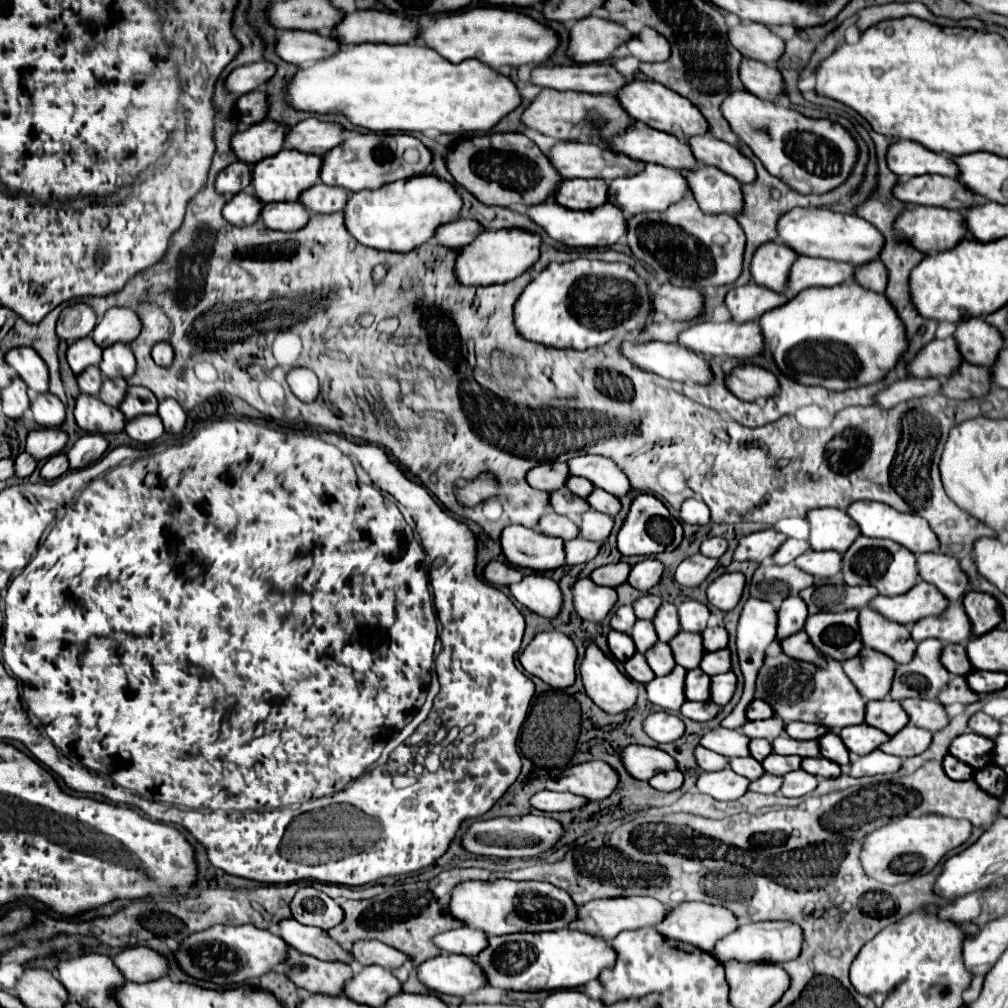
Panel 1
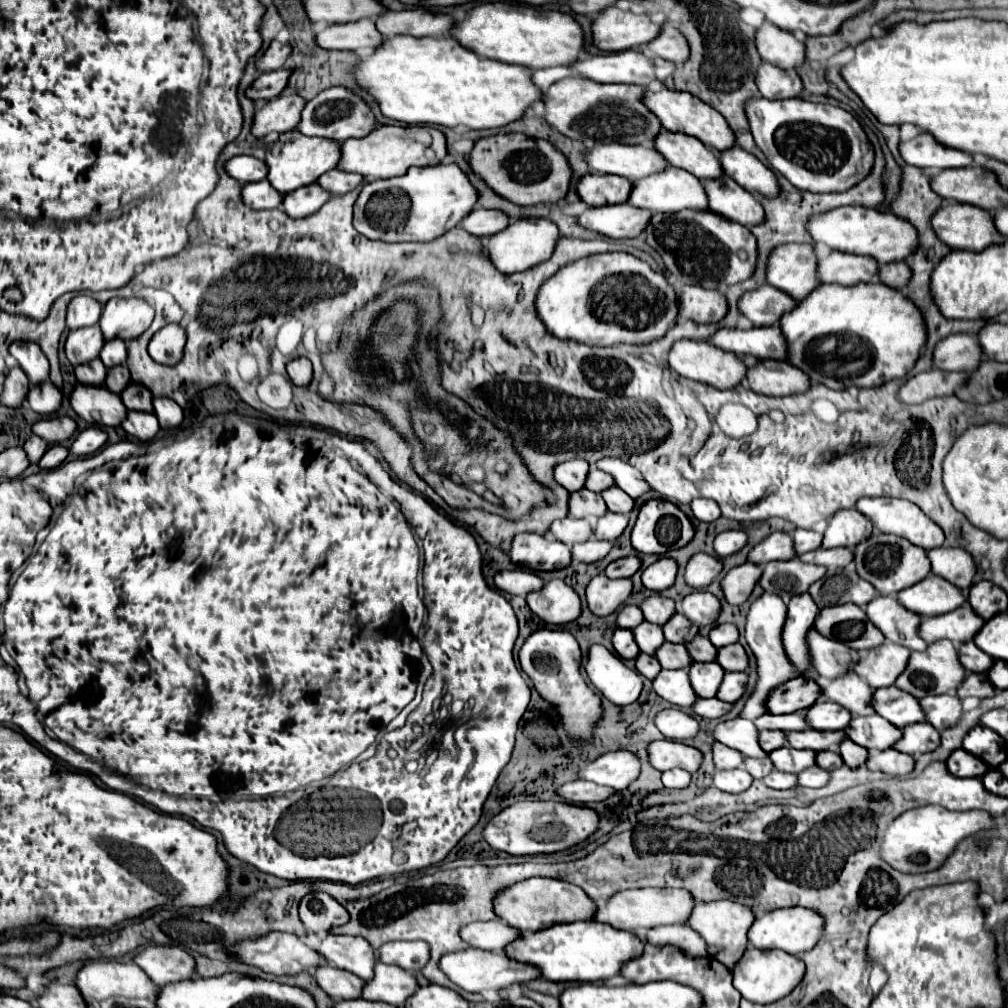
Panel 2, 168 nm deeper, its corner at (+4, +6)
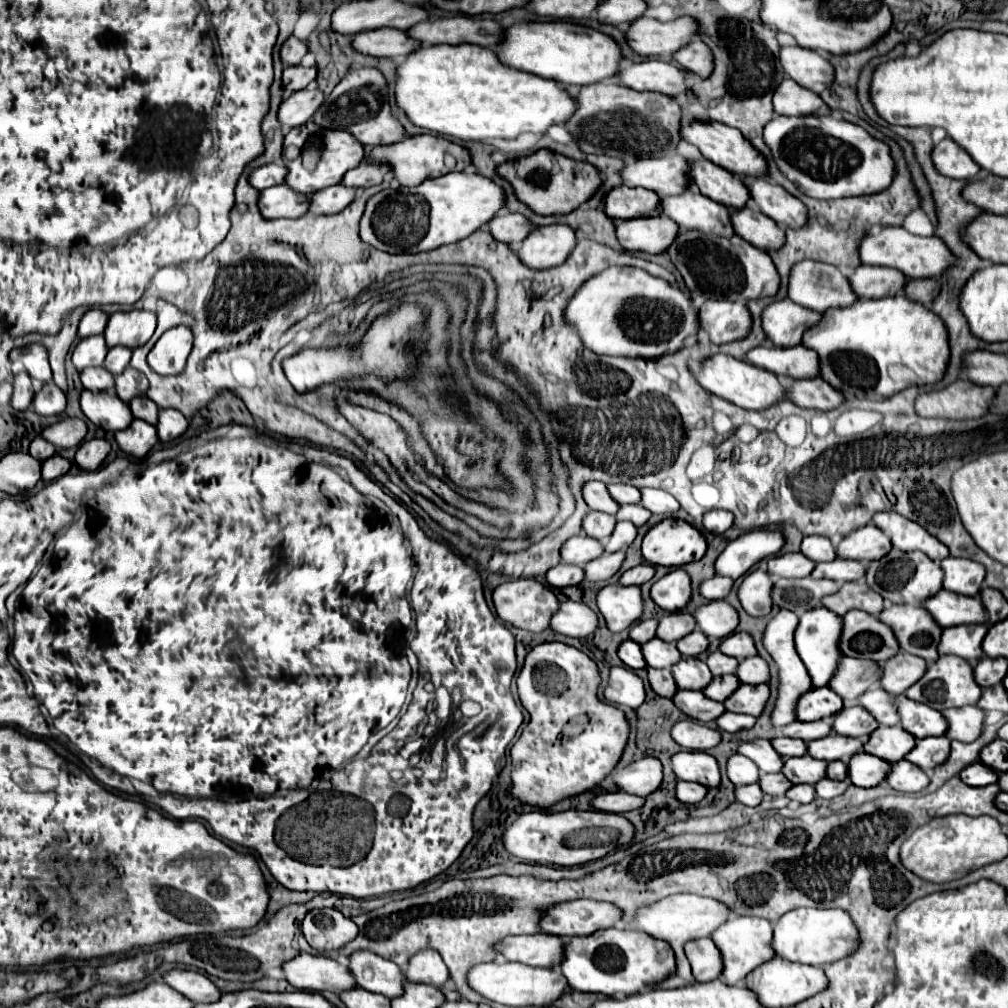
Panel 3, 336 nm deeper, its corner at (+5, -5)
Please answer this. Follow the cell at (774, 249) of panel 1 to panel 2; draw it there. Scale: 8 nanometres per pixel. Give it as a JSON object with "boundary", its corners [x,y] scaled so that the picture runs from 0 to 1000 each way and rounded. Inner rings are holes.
{"boundary":[[[776,242],[772,246],[766,248],[764,256],[762,256],[762,282],[782,290],[786,296],[794,298],[798,296],[798,292],[804,292],[813,278],[810,276],[810,252],[806,242]]]}

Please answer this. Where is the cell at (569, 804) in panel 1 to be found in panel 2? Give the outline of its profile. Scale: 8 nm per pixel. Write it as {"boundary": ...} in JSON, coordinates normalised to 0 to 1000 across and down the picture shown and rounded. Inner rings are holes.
{"boundary":[[[571,774],[565,778],[560,778],[554,788],[567,798],[583,798],[583,796],[595,796],[601,794],[605,790],[611,788],[611,784],[607,784],[605,780],[591,780],[587,776],[581,774]]]}

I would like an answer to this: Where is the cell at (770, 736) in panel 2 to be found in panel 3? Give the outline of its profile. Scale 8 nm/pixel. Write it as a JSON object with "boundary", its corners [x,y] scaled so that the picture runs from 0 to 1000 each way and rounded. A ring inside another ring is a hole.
{"boundary":[[[769,731],[765,733],[765,739],[775,751],[793,751],[801,747],[801,739],[795,733],[785,733],[785,731]]]}

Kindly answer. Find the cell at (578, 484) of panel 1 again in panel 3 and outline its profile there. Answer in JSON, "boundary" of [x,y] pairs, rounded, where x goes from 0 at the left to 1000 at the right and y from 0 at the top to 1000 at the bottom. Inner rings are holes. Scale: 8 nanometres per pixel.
{"boundary":[[[614,479],[614,481],[602,481],[602,487],[604,487],[606,495],[610,495],[614,501],[618,501],[618,499],[634,499],[632,483]]]}

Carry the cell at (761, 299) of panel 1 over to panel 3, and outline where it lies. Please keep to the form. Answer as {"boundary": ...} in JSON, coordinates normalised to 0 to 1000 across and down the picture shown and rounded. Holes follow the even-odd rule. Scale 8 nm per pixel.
{"boundary":[[[775,297],[761,303],[755,311],[755,324],[767,342],[793,342],[793,334],[801,322],[809,322],[813,311],[789,303],[785,297]]]}

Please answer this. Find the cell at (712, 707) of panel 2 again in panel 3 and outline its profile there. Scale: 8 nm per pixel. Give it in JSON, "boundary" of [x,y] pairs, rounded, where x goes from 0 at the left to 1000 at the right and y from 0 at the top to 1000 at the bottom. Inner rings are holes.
{"boundary":[[[719,705],[717,709],[713,709],[709,713],[711,723],[723,725],[723,727],[729,727],[729,725],[735,725],[735,723],[743,723],[747,717],[749,717],[749,711],[735,709],[735,707],[723,707],[723,705]]]}

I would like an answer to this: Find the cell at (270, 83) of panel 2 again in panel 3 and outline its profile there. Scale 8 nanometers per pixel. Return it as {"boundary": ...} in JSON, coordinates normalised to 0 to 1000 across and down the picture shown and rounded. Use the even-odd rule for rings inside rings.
{"boundary":[[[293,64],[293,66],[283,66],[281,70],[281,90],[287,94],[287,92],[293,92],[293,90],[299,90],[303,88],[309,80],[313,78],[313,66],[299,66],[299,64]]]}

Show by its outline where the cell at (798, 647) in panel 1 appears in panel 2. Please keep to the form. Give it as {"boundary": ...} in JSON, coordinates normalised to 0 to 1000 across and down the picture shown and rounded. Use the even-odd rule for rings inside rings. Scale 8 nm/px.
{"boundary":[[[804,625],[802,641],[806,647],[808,665],[817,673],[831,673],[835,665],[845,665],[845,659],[851,657],[849,645],[837,641],[835,637],[817,633],[810,625]]]}

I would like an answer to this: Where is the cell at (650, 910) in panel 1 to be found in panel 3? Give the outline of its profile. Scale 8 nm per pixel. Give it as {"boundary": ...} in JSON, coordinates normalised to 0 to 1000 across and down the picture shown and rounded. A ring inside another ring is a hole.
{"boundary":[[[664,888],[658,894],[650,894],[646,898],[640,898],[632,902],[630,906],[630,922],[646,928],[648,932],[658,932],[666,938],[671,949],[671,968],[688,974],[686,958],[679,946],[679,938],[682,932],[693,932],[693,930],[703,930],[705,922],[713,920],[717,914],[725,910],[723,902],[717,902],[713,894],[695,890],[695,888]]]}

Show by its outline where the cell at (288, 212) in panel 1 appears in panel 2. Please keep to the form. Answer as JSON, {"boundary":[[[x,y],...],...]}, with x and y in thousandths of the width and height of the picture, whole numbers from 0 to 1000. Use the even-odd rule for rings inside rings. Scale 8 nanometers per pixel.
{"boundary":[[[312,181],[310,185],[300,185],[298,188],[292,188],[290,192],[284,192],[282,200],[280,200],[280,208],[288,216],[302,216],[302,214],[317,208],[317,204],[327,194],[329,192],[325,192],[325,188],[317,188],[317,183]]]}

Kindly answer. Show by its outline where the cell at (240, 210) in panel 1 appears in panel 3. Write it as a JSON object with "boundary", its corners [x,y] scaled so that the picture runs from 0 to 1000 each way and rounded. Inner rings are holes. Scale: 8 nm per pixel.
{"boundary":[[[273,184],[259,189],[257,209],[263,217],[293,217],[305,211],[305,195],[301,195],[299,191],[289,191],[285,184]]]}

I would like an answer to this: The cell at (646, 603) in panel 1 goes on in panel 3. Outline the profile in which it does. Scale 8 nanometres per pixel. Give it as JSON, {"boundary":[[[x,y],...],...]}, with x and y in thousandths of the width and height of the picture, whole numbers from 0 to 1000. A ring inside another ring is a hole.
{"boundary":[[[662,608],[654,614],[654,620],[652,620],[652,632],[658,634],[658,636],[674,636],[674,632],[686,628],[689,622],[689,614],[686,608]]]}

